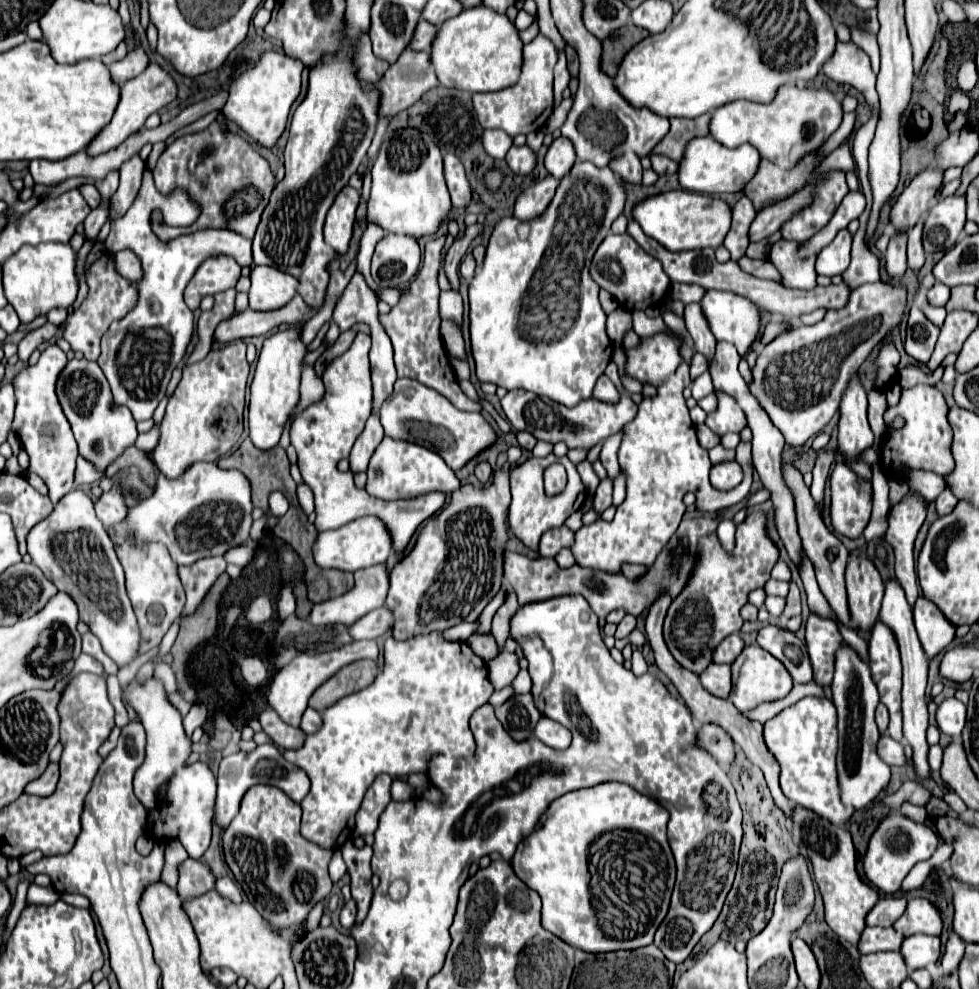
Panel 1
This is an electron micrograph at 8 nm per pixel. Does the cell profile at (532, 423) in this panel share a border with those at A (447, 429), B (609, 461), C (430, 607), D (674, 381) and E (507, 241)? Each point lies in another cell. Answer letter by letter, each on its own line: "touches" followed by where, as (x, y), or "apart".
A: apart
B: touches (611, 435)
C: apart
D: touches (632, 418)
E: touches (549, 397)

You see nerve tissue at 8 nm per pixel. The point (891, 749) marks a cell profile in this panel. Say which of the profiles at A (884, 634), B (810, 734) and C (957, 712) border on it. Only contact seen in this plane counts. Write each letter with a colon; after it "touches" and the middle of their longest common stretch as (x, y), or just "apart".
A: touches (893, 739)
B: apart
C: apart

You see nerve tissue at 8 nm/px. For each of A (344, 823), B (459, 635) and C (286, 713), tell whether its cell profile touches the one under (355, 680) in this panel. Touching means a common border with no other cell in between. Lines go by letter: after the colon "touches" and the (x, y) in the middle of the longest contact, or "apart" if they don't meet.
A: touches (350, 693)
B: apart
C: touches (335, 673)

